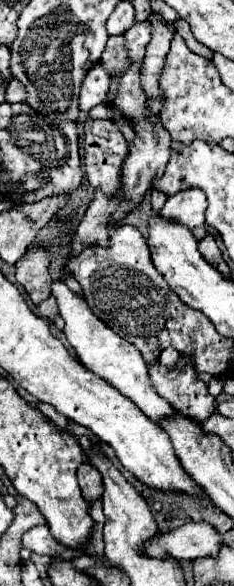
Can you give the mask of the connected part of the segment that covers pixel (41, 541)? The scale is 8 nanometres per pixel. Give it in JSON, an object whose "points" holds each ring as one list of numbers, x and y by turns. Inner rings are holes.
{"points":[[45,524,33,526,31,530,27,530,21,536,21,544,23,544,23,548,27,548,31,552,45,554,45,556,61,556,61,558,67,558,67,560,73,560,73,558,77,558,77,556,83,554,81,550,69,550,69,548,61,546,51,536,51,532,49,532,49,528]]}

